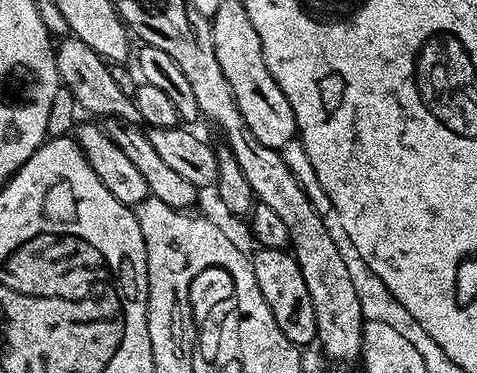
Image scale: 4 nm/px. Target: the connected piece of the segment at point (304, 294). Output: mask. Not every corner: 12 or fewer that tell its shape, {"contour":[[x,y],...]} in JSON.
{"contour":[[261,247],[249,268],[294,345],[312,344],[314,308],[298,261]]}

